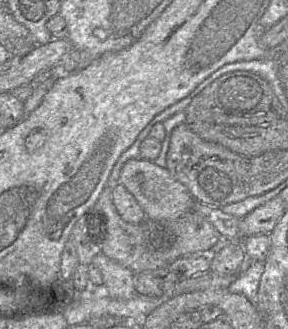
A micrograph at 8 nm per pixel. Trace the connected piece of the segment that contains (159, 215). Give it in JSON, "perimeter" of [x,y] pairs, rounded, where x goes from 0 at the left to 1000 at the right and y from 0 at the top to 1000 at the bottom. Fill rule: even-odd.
{"perimeter":[[[486,477],[451,483],[427,502],[413,556],[462,593],[517,666],[611,666],[663,641],[677,614],[656,578],[604,544],[576,511],[552,508],[531,489]]]}

